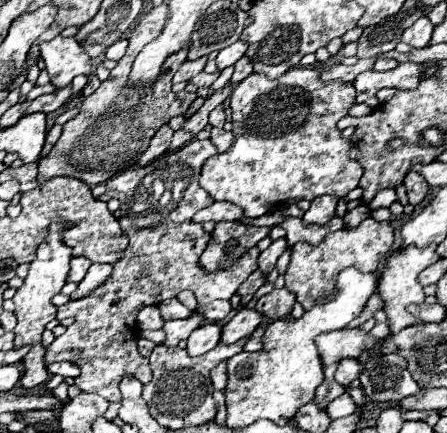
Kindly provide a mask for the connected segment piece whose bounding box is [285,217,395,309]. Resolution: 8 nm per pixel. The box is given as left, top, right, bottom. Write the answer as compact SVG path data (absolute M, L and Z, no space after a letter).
M367 217L353 229L339 229L333 233L327 233L327 237L319 245L309 245L305 241L293 245L291 251L291 263L285 273L285 287L297 293L297 301L311 309L315 301L331 289L335 289L335 281L339 271L343 271L347 265L359 265L363 271L375 271L381 269L383 261L387 259L387 253L393 251L395 243L395 229L391 221L375 221L373 217Z

